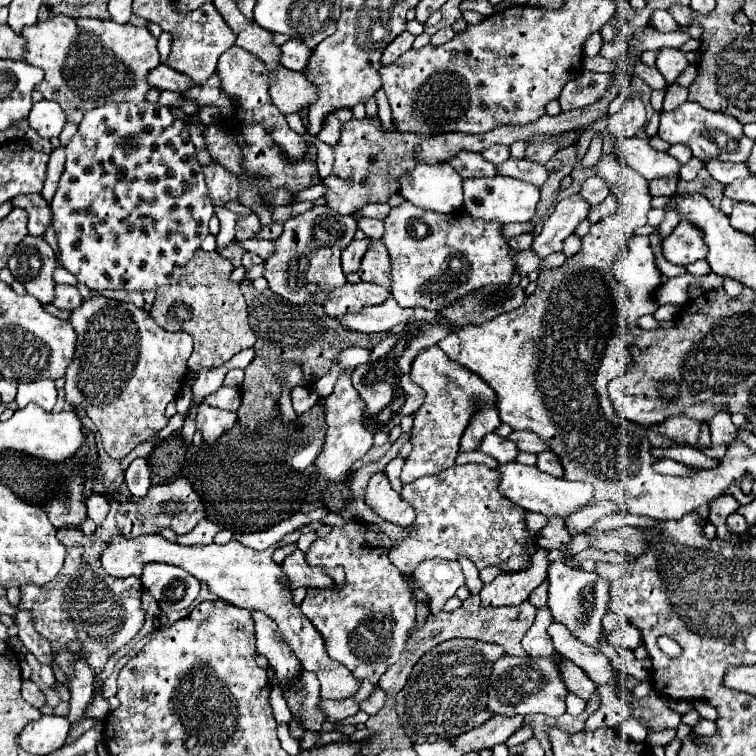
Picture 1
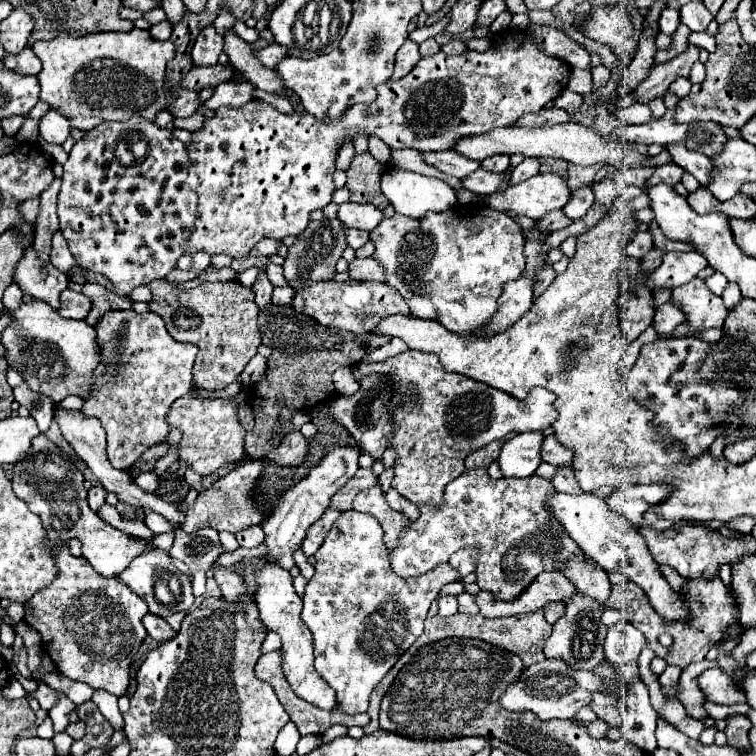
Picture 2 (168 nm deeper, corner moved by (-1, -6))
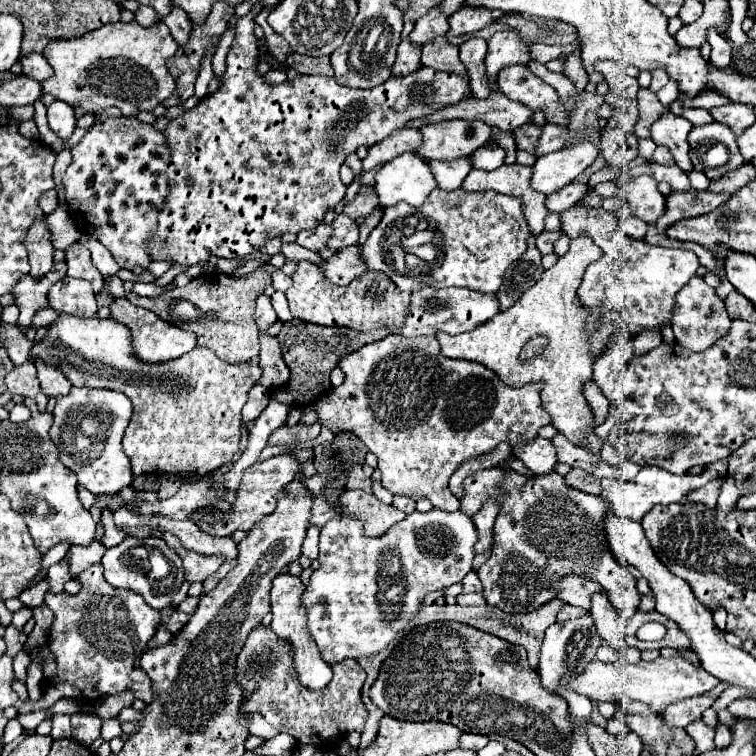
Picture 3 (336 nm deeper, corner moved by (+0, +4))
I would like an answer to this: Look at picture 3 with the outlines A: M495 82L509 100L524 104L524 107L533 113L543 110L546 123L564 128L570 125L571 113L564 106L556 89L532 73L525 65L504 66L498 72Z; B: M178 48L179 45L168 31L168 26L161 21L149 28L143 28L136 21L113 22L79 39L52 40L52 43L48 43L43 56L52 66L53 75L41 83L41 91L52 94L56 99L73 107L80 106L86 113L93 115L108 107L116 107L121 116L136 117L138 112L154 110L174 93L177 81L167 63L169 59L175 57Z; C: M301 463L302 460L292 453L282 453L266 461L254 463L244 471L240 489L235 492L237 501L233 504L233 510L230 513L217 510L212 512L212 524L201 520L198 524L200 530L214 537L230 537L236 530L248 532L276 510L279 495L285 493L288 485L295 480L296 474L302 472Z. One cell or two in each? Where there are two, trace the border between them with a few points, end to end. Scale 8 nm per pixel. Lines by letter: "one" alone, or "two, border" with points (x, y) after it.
A: one
B: one
C: one

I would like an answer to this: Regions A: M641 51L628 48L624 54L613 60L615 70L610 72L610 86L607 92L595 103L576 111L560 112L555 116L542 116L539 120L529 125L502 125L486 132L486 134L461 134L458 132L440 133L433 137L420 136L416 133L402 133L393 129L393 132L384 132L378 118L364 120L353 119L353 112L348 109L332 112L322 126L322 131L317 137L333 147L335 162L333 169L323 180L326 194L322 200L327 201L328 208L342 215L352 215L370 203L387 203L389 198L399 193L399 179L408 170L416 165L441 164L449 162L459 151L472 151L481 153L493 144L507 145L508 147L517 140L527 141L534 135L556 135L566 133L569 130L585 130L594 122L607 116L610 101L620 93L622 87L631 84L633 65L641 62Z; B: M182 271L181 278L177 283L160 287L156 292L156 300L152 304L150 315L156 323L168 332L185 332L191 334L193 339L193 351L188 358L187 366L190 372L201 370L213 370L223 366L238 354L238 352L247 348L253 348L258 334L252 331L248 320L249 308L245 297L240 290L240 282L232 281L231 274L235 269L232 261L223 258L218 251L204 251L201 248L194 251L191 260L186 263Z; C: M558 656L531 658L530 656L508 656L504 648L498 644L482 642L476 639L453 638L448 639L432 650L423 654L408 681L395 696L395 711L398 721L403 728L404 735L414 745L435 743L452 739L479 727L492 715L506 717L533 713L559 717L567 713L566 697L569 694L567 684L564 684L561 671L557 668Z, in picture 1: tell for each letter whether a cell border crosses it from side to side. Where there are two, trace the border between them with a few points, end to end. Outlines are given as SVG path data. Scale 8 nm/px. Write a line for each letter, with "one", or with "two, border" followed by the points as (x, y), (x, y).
A: two, border (352, 119), (350, 118), (340, 128), (339, 139), (334, 146)
B: one
C: two, border (506, 655), (502, 655), (492, 665), (488, 676), (486, 706), (492, 714)

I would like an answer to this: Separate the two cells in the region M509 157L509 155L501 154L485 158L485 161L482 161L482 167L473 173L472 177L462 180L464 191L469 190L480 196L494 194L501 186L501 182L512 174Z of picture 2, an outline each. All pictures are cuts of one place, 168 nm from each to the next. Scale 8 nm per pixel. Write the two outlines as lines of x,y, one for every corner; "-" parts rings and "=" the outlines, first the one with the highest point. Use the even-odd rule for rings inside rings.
501,154
496,156
489,156
482,161
481,166
487,171
501,172
510,167
509,155
=
481,167
472,174
472,177
467,177
462,180
464,191
471,191
474,194
480,196
488,196
488,194
494,194
496,190
501,186
501,182
512,174
512,168
509,167
505,171
493,172
487,171

